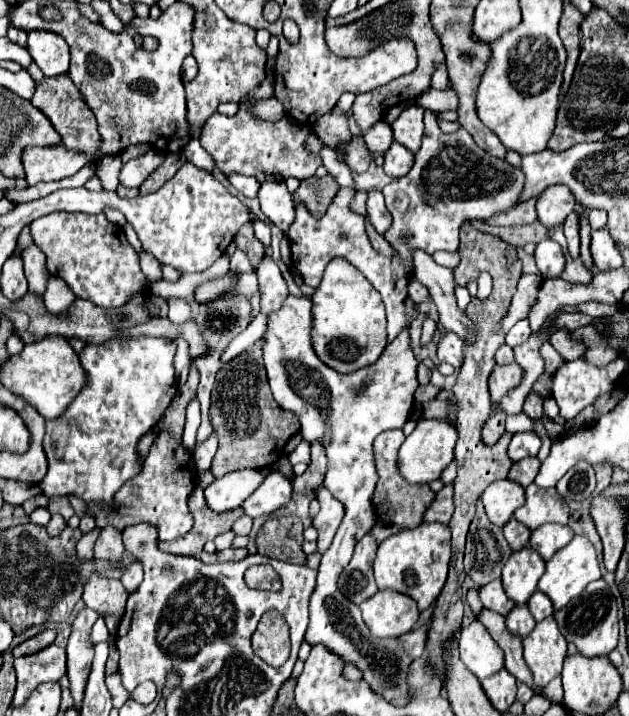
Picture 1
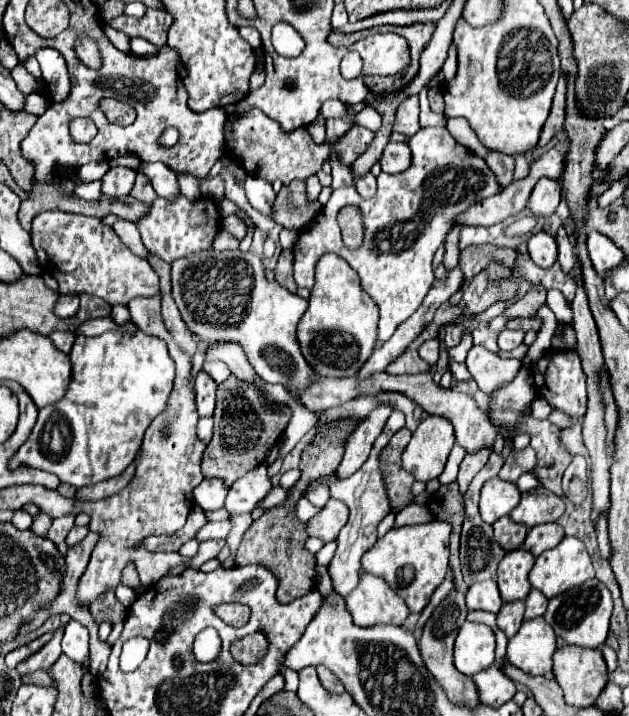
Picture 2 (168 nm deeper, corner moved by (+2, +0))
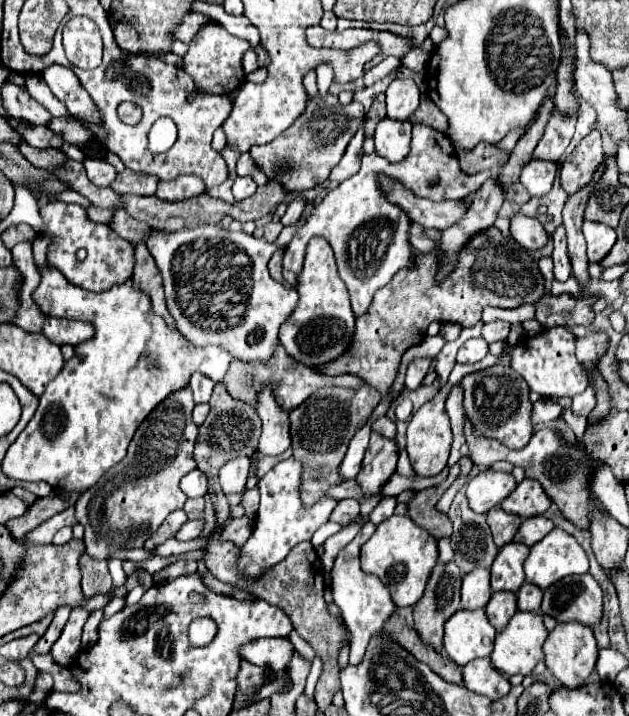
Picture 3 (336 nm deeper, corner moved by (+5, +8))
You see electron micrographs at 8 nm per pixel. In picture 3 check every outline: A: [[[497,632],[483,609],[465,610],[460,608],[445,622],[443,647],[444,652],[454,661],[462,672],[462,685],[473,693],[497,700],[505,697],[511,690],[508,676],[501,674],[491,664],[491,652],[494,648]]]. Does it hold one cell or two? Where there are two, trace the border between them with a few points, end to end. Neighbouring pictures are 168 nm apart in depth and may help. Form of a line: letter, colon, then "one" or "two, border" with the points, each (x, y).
A: two, border (489, 658), (475, 658), (461, 668)

